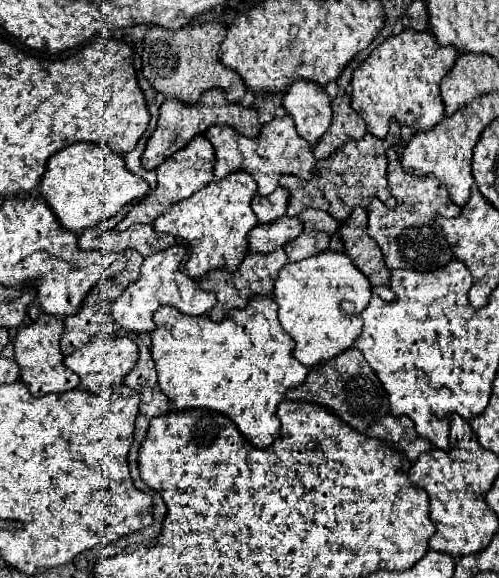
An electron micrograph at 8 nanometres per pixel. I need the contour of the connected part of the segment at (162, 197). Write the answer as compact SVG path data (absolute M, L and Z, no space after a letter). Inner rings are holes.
M203 134L195 136L181 152L175 152L169 160L165 160L165 164L157 168L157 188L153 190L153 194L147 194L141 202L137 202L115 228L121 232L131 224L153 224L153 220L159 214L165 214L175 202L185 200L203 186L207 186L213 180L213 164L215 164L213 146L209 144L209 140L205 140Z

